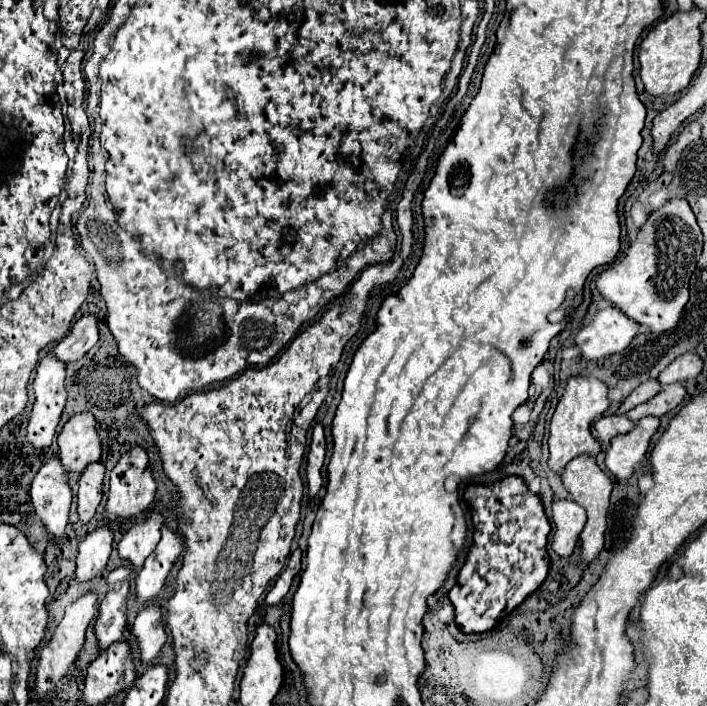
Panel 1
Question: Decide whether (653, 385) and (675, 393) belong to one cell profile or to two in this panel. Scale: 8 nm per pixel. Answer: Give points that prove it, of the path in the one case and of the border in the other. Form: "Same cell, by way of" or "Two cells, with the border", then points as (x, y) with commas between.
Two cells, with the border (626, 414), (630, 409), (645, 403), (648, 399), (652, 399), (654, 395), (657, 395), (662, 390), (662, 387)

